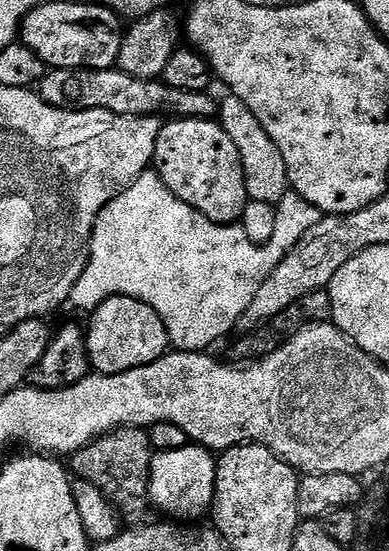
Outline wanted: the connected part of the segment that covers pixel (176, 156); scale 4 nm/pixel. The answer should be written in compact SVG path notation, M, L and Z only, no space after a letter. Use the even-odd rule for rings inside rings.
M175 118L164 123L157 138L153 168L178 200L215 224L235 224L248 206L237 146L233 146L233 138L214 119Z

